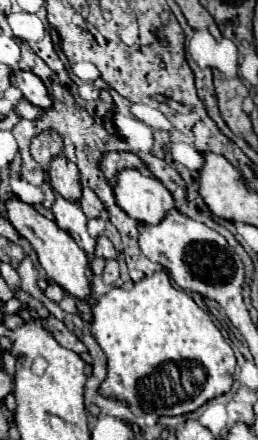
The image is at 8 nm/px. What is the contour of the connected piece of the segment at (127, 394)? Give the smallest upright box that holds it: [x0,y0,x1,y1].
[92,272,236,416]

